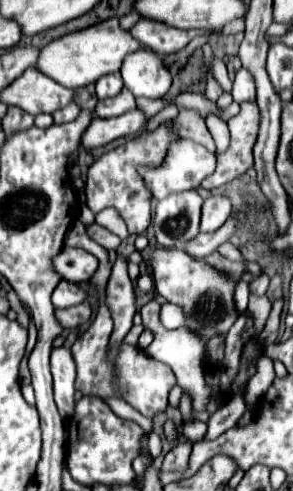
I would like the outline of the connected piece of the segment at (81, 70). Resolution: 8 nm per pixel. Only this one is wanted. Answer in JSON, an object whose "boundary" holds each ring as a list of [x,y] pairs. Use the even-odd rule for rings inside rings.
{"boundary":[[[111,18],[97,26],[85,28],[81,32],[67,34],[61,40],[53,40],[39,52],[37,66],[43,74],[51,76],[55,82],[59,82],[67,88],[81,88],[81,86],[89,86],[89,84],[97,82],[101,76],[119,72],[123,58],[135,50],[151,50],[151,48],[147,48],[139,40],[131,38],[131,34],[119,26],[119,20]]]}

